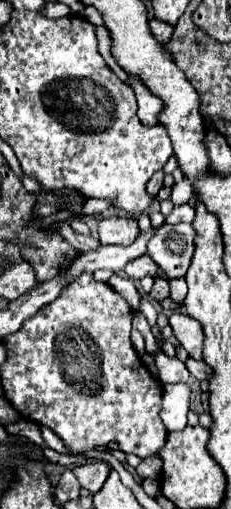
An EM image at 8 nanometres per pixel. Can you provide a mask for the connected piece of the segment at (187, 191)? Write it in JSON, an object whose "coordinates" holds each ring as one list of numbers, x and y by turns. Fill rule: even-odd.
{"coordinates":[[184,178,180,184,174,184,174,186,172,186,170,202,172,202,174,206,180,206,180,204,186,204,192,196,194,196,194,184,192,184,190,178]]}

